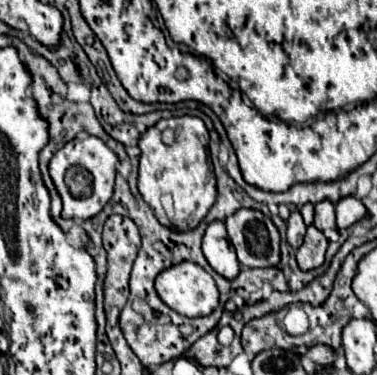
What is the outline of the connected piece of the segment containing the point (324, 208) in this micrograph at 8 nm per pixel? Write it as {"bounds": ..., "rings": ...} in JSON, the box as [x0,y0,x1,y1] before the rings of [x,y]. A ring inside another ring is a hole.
{"bounds":[314,200,336,230],"rings":[[[320,200],[316,204],[316,212],[314,212],[314,226],[318,230],[328,230],[328,228],[336,228],[336,216],[334,216],[334,206],[330,200]]]}

